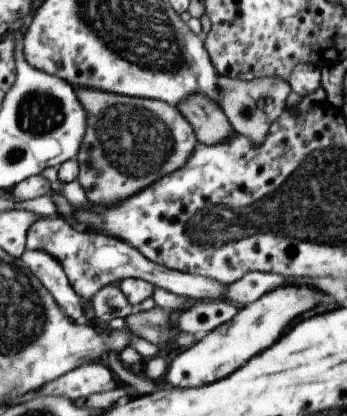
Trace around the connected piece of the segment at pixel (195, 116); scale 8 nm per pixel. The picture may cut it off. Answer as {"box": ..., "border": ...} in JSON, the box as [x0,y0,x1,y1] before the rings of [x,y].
{"box":[175,95,234,145],"border":[[[194,95],[190,99],[182,99],[182,103],[178,103],[175,107],[188,121],[200,144],[216,145],[216,143],[224,143],[226,139],[232,139],[234,131],[230,123],[220,107],[208,97]]]}

